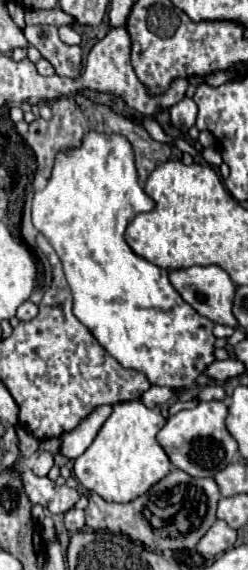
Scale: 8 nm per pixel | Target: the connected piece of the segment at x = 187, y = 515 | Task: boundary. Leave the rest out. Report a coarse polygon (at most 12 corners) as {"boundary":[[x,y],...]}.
{"boundary":[[171,470],[143,496],[85,494],[87,526],[193,550],[217,520],[213,478]]}

